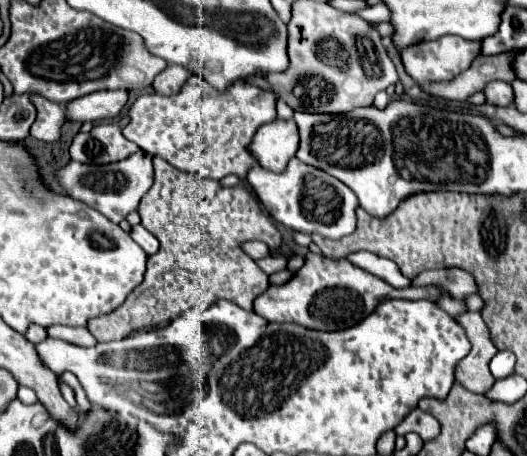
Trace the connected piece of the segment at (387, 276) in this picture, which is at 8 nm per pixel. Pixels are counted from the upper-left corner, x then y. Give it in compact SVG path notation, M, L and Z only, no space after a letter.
M360 251L350 254L348 260L355 266L359 266L359 268L363 268L363 270L379 276L381 280L389 282L395 288L405 288L405 286L411 284L411 280L401 274L401 271L393 261L380 258L371 252Z

